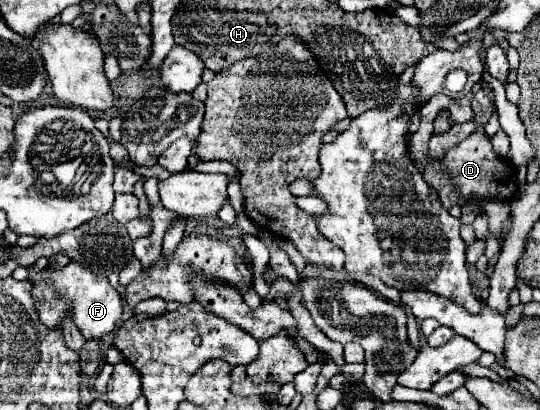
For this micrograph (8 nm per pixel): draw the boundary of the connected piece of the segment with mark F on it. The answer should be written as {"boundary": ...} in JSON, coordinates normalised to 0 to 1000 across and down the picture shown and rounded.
{"boundary":[[[128,639],[117,659],[80,659],[80,668],[57,688],[61,688],[61,722],[69,727],[72,776],[87,800],[113,795],[120,761],[131,756],[139,766],[139,790],[146,795],[157,824],[187,824],[209,810],[228,771],[224,717],[202,693],[194,673],[172,668],[169,659],[154,654],[146,639]]]}

